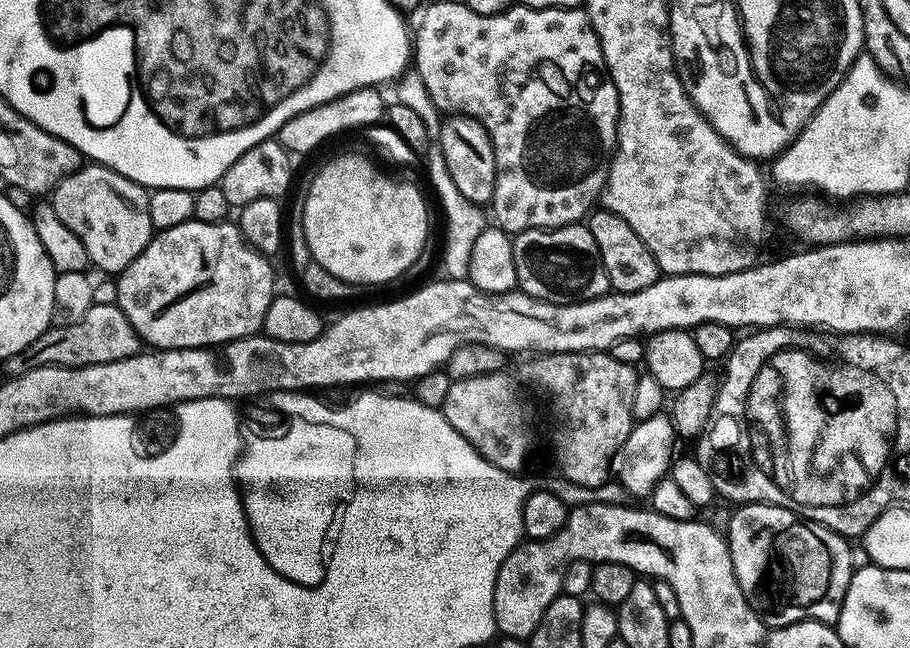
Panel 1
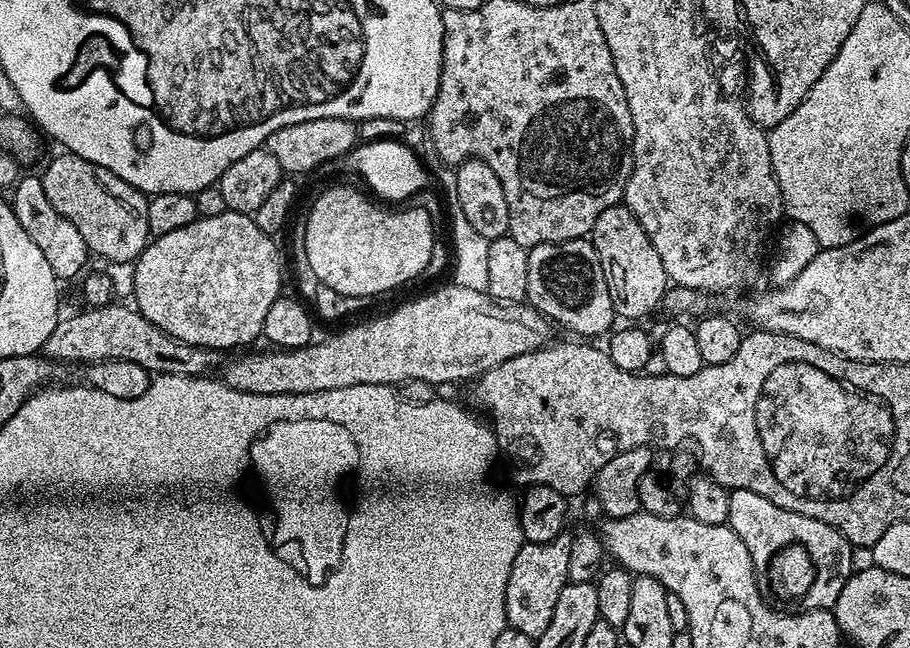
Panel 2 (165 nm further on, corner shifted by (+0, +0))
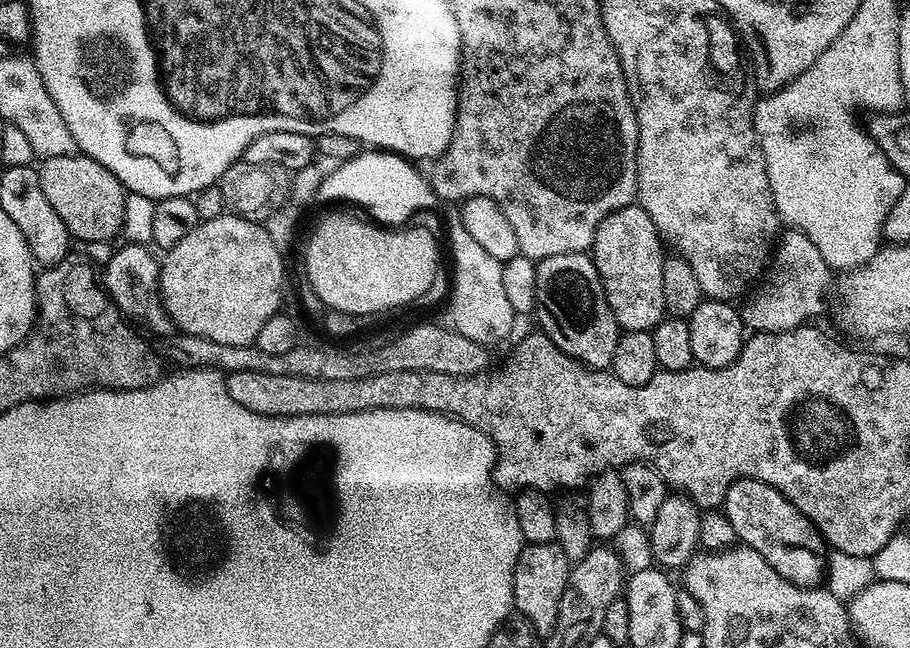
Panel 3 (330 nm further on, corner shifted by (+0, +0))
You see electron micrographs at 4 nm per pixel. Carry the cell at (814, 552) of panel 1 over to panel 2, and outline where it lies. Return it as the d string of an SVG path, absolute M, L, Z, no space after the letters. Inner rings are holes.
M750 490L732 492L727 525L746 542L761 596L784 610L835 609L838 594L842 594L854 572L851 564L853 545L838 529L821 520L774 506L774 502Z

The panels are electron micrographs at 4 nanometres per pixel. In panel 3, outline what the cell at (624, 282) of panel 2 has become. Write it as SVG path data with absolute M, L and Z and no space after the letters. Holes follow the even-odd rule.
M636 202L602 218L594 234L590 255L602 278L610 310L624 332L651 332L665 319L662 298L662 270L666 259L664 248L665 241L650 214L646 214L646 210Z

